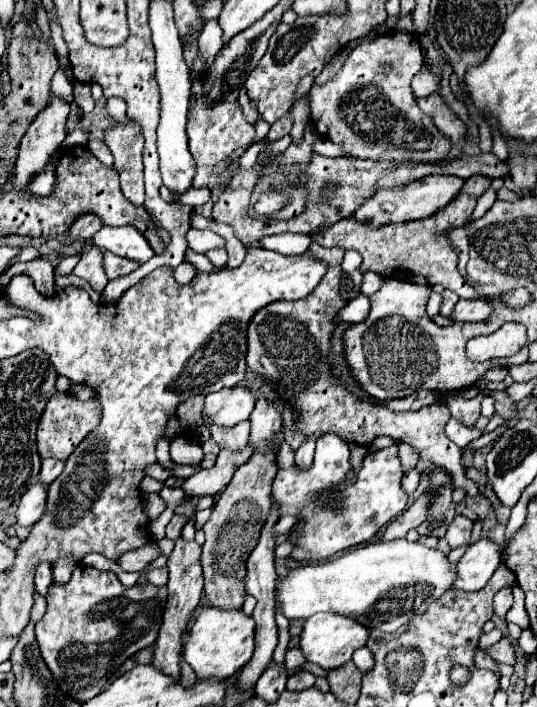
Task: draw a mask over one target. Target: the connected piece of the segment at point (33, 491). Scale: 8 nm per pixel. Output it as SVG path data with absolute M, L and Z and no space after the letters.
M35 483L29 487L17 507L17 523L23 527L31 527L35 521L43 517L43 509L47 505L47 485Z

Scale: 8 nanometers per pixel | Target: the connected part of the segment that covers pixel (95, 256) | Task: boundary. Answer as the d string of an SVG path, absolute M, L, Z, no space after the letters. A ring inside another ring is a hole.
M91 241L83 243L81 251L79 251L79 263L75 265L75 271L73 275L85 279L91 283L91 287L95 291L103 291L105 285L107 285L107 275L103 271L103 253L97 249L97 247L91 247Z

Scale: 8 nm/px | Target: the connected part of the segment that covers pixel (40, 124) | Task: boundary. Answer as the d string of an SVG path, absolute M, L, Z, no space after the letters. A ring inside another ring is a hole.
M53 97L51 103L47 105L47 109L43 109L35 119L33 123L29 125L25 137L21 139L21 145L19 145L19 157L17 157L17 163L15 163L15 177L13 177L13 187L15 189L21 189L21 191L27 191L29 189L29 183L33 181L33 177L43 171L51 157L55 155L55 151L63 145L65 141L65 121L67 121L67 115L69 115L69 103Z

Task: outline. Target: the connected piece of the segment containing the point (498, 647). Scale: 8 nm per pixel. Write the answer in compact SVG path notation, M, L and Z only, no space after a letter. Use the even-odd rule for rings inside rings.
M503 637L499 643L495 643L493 647L489 647L487 653L489 653L495 661L499 661L499 663L515 665L515 651L513 651L513 647L511 647L511 643L509 643L507 637Z

